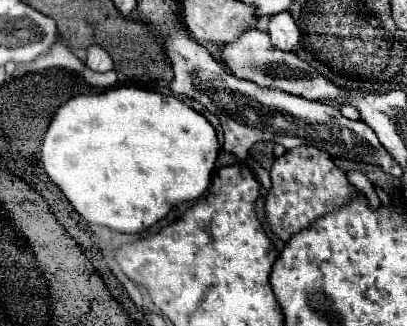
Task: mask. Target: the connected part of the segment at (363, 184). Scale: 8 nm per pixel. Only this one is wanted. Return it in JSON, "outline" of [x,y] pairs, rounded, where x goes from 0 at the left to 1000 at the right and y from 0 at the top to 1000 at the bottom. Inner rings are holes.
{"outline":[[[855,525],[850,543],[855,543],[855,561],[860,561],[865,574],[875,574],[880,586],[894,586],[894,598],[909,610],[909,623],[924,623],[924,629],[914,629],[914,635],[934,635],[934,610],[929,610],[929,598],[924,598],[909,549],[904,549],[894,531],[885,531],[885,525]]]}

